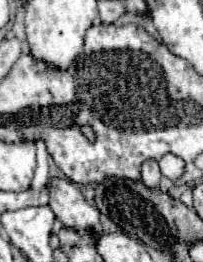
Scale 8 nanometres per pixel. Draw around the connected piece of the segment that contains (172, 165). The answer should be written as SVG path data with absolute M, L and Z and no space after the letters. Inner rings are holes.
M165 154L161 160L159 160L159 166L161 166L161 172L165 178L169 180L177 180L183 176L183 170L185 170L185 162L175 156L175 154Z

